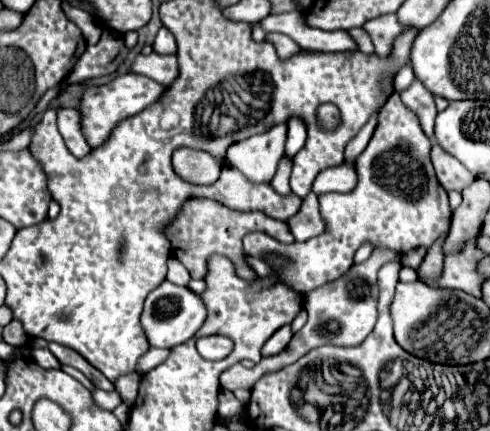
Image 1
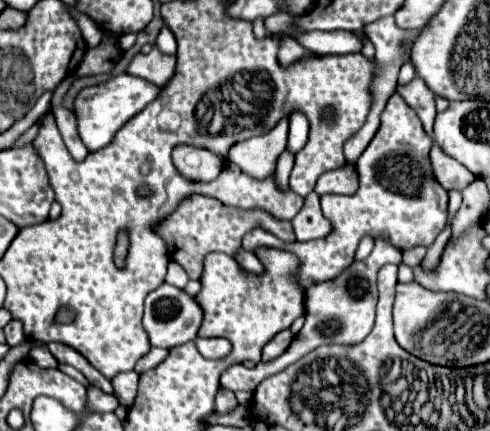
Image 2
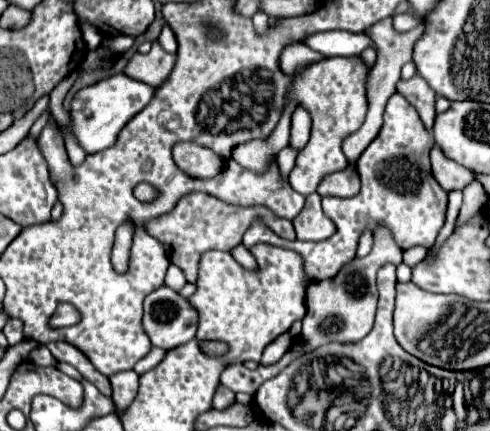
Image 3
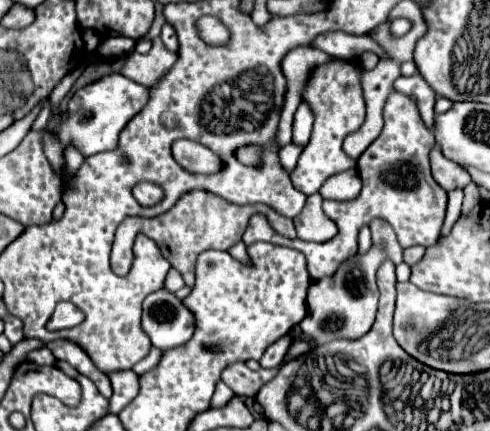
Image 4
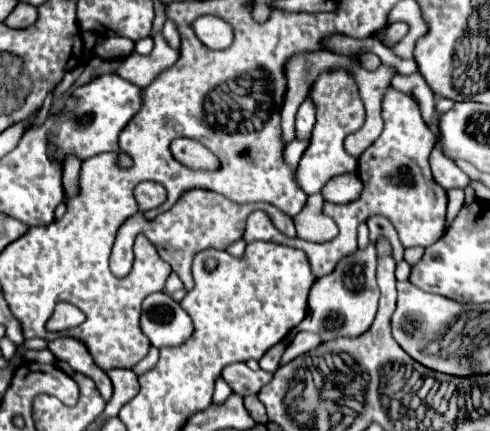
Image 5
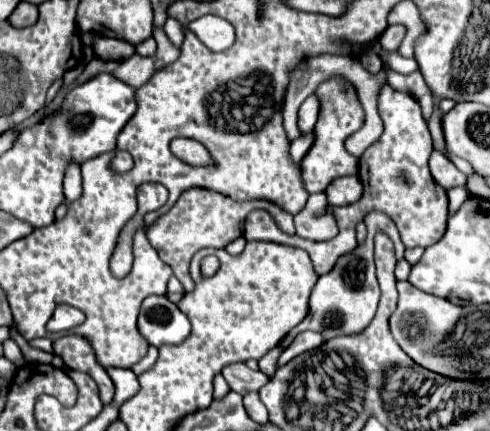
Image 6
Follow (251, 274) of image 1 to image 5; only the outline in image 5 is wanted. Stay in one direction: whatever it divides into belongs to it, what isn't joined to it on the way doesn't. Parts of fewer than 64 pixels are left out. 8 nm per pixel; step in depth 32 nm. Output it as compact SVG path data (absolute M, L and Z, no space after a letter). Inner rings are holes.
M146 181L138 184L134 189L134 196L139 206L139 211L136 216L128 218L118 234L116 234L116 242L112 248L112 256L110 256L110 270L116 274L117 277L122 278L129 274L134 261L133 244L134 238L138 232L146 234L146 238L156 244L160 256L172 266L172 270L182 278L184 286L190 290L194 286L194 278L192 278L192 260L194 256L202 250L202 248L216 248L216 250L226 250L230 244L234 244L236 240L242 238L244 234L244 226L246 220L252 212L262 210L270 216L272 224L282 230L282 234L294 238L296 230L294 230L294 222L290 216L282 214L278 208L264 204L264 202L252 202L252 204L236 204L230 202L228 198L214 194L214 192L206 192L206 190L190 190L186 194L180 196L180 200L174 204L172 210L158 214L154 220L146 220L144 212L157 208L165 201L165 188L154 182Z

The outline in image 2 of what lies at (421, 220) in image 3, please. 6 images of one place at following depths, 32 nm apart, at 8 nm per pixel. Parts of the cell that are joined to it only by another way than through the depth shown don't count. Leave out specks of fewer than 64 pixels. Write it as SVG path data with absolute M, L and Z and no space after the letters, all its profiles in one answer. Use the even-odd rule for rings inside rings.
M394 92L386 108L382 110L378 132L374 134L362 156L356 160L360 178L358 190L350 196L320 196L322 214L330 220L332 232L316 240L286 243L274 238L270 232L256 228L248 232L248 236L244 236L242 248L252 254L258 248L278 248L296 254L298 284L302 290L338 278L352 264L354 252L364 236L370 236L372 240L380 238L402 252L414 246L428 248L448 224L448 194L434 178L428 158L430 148L432 140L424 134L416 112L412 112L412 108L408 108L404 100L400 100L400 94Z

